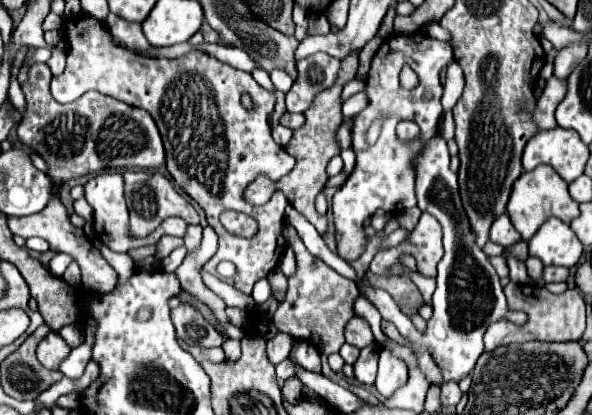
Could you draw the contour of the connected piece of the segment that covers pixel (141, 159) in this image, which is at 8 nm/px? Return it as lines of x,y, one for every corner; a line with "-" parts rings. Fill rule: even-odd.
37,48
33,60
21,66
17,78
25,84
21,86
25,94
25,114
17,126
19,140
35,150
47,164
47,176
53,186
61,186
67,180
81,178
85,174
101,172
107,168
159,168
165,164
165,150
155,126
155,120
149,112
119,102
115,98
107,98
99,92
85,92
79,100
71,104
59,104
51,92
51,70
47,62
51,52
47,48
-
31,66
31,68
29,68
-
29,70
29,78
27,78
-
109,116
109,120
107,120

